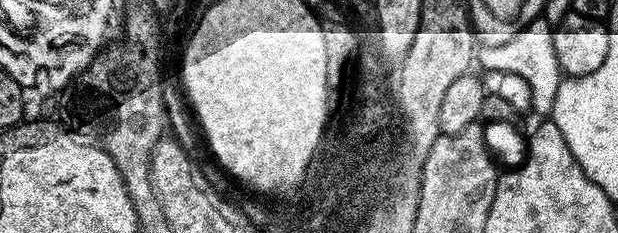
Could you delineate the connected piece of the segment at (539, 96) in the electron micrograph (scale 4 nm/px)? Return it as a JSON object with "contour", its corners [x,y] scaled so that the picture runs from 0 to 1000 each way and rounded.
{"contour":[[[875,69],[864,82],[851,120],[841,129],[819,189],[793,197],[778,193],[772,210],[772,270],[777,292],[796,305],[832,309],[858,378],[859,476],[874,489],[872,502],[892,494],[903,378],[913,339],[913,313],[903,275],[896,210],[895,107]]]}

